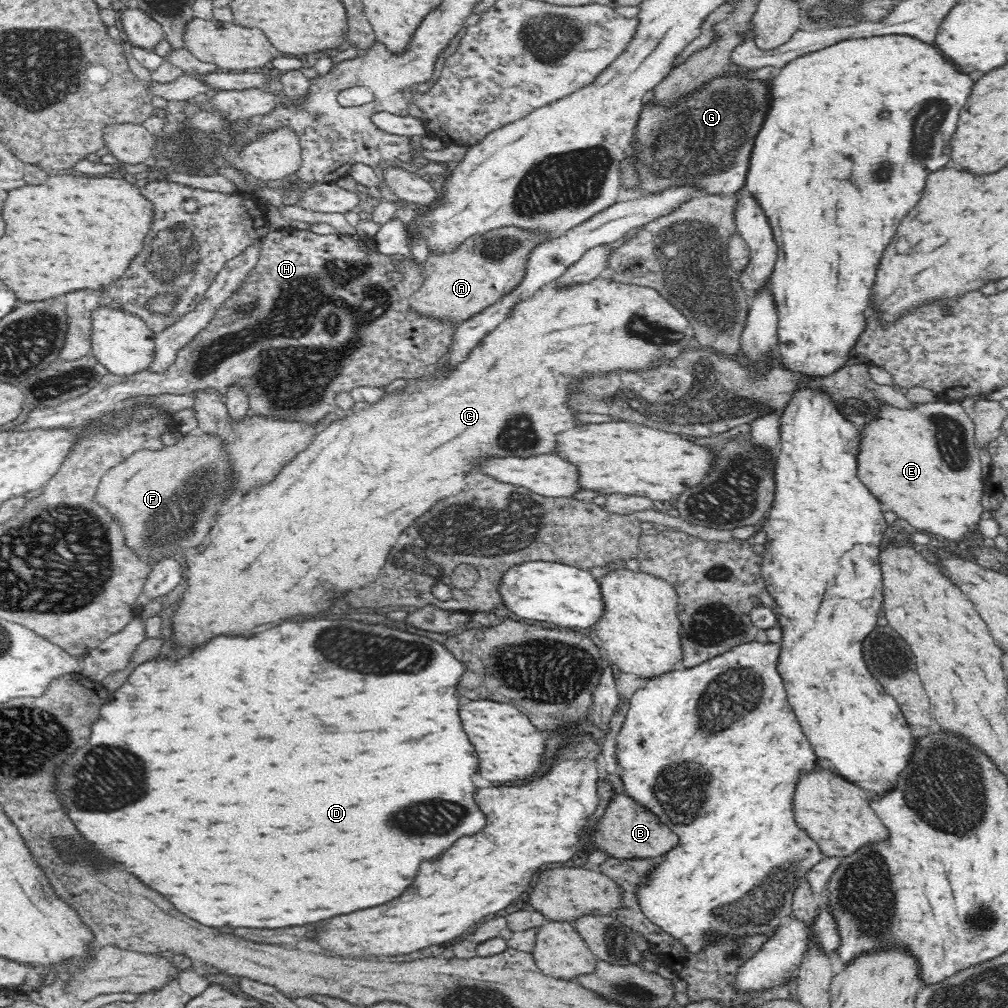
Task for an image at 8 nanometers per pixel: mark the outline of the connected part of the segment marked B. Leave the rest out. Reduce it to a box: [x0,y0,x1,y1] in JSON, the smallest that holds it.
[598,793,680,859]

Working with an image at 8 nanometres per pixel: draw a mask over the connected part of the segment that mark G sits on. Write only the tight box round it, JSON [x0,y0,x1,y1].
[634,67,768,195]

